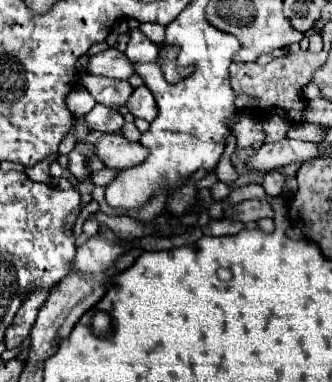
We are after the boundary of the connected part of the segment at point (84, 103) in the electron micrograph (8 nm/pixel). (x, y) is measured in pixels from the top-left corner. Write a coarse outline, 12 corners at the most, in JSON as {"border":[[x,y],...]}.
{"border":[[85,87],[67,95],[67,107],[75,117],[83,117],[95,99]]}

